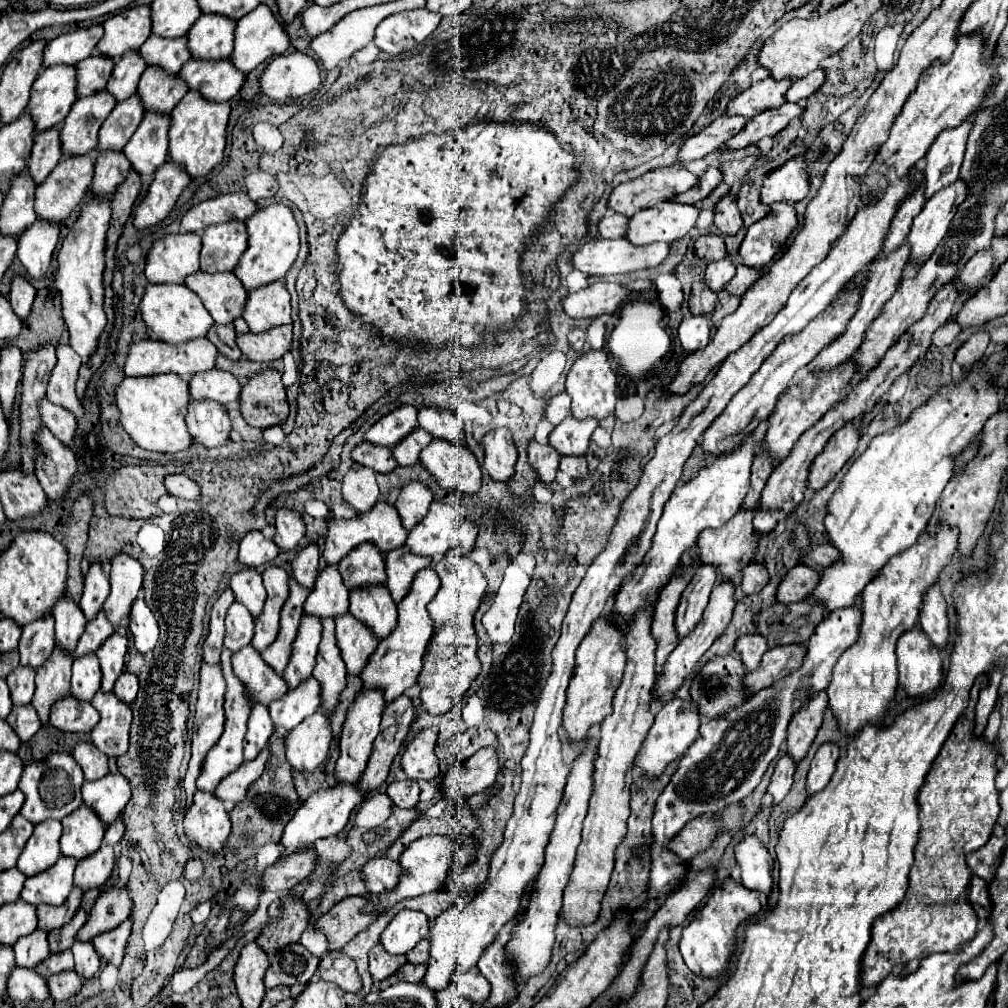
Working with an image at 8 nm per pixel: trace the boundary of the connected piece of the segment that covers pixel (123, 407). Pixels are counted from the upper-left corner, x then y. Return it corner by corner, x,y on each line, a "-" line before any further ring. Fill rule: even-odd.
173,373
155,377
125,377
115,391
123,429
141,449
157,453
179,453
193,443
185,423
189,399
189,385

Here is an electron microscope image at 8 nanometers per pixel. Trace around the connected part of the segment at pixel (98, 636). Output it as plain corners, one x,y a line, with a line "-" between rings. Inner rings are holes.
101,611
99,615
97,615
99,619
93,623
87,623
87,631
81,635
81,639
79,639
79,647
77,647
77,655
91,655
91,653
95,653
97,651
97,647
101,647
101,643
109,637
109,635
113,635
113,627
111,627
111,623
107,623
107,617
105,617
105,613

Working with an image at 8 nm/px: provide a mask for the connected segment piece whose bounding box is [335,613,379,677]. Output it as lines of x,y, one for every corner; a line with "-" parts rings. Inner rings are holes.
349,613
335,619
337,623
337,647
341,649
341,657
347,665
347,673
351,677
361,675
361,667
365,667
365,659
373,655
377,649
375,635

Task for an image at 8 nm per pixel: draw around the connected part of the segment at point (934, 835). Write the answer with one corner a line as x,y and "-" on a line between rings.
963,713
953,727
949,739
945,741
937,761
933,763
925,785
921,787
921,801
919,801
919,817
921,817
921,831
919,831
919,843
915,847
915,865
909,873
909,891
905,895
905,901
901,901
893,911
889,911
885,917
877,919
873,925
873,937
871,943
863,955
863,985
875,985
883,981
891,969
897,963
905,965
905,971
915,971
921,963
921,959
935,951
955,951
963,943
971,941
977,933
977,915
973,907
967,901
969,885
971,885
971,869
967,865
967,853
977,851
983,847
991,833
993,825
997,823
997,817
1001,813
999,807
999,791
995,787
995,777
999,773
997,761
1001,759
1001,753
995,743
985,741
983,735
975,735
975,713

